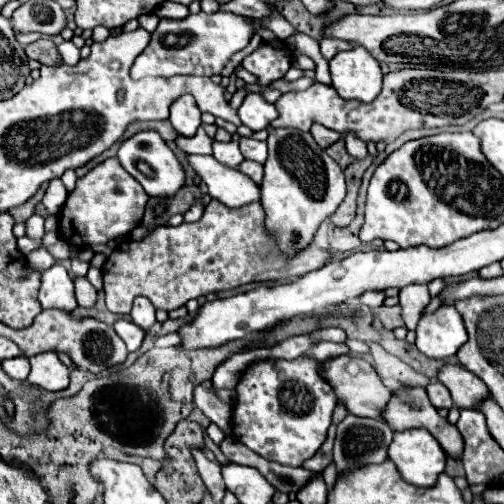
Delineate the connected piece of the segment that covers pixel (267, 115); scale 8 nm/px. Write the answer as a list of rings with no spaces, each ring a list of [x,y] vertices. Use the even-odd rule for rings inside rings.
[[[251,92],[245,96],[245,100],[237,112],[239,112],[241,122],[255,132],[267,128],[269,122],[277,118],[275,106],[271,102],[267,102],[261,94],[251,94]]]

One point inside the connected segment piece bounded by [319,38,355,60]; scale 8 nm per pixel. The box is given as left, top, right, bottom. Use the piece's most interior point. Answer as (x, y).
(329, 47)

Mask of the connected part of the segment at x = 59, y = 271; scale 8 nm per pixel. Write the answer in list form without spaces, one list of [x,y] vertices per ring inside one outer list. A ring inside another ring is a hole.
[[[53,264],[41,272],[39,302],[43,308],[65,308],[69,312],[75,310],[77,300],[73,294],[73,280],[61,264]]]

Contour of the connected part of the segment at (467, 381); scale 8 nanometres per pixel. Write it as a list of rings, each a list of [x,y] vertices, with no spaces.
[[[461,366],[441,368],[437,380],[443,382],[449,392],[453,392],[453,402],[457,408],[479,408],[481,400],[491,396],[485,382]]]

